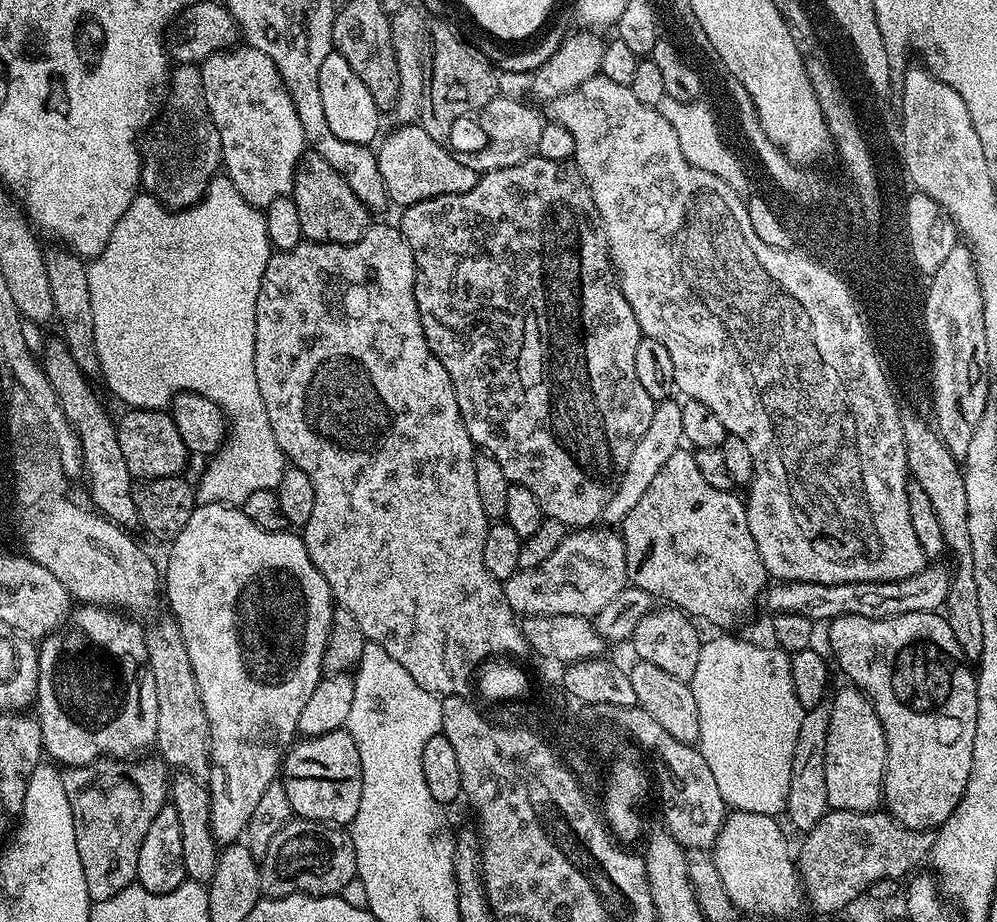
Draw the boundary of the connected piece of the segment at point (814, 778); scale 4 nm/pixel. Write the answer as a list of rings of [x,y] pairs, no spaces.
[[[821,704],[805,711],[802,723],[798,726],[797,741],[791,758],[790,789],[787,794],[786,816],[799,829],[805,832],[818,823],[828,810],[826,798],[826,737],[829,734],[829,707]]]

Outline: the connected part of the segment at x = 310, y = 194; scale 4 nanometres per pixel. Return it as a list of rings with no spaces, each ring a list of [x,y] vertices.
[[[309,151],[300,161],[290,195],[298,206],[298,218],[302,221],[305,241],[314,244],[353,244],[364,237],[364,231],[370,226],[369,208],[361,202],[358,194],[354,194],[354,190],[350,190],[350,182],[346,182],[346,178],[342,178],[342,174],[338,174],[338,170],[334,170],[334,166],[330,166],[330,162],[326,162],[326,158],[317,152]]]

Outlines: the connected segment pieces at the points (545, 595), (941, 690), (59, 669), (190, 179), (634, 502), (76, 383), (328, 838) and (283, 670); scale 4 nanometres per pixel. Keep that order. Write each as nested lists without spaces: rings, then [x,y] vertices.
[[[610,528],[579,529],[567,533],[561,545],[550,554],[542,566],[522,568],[509,580],[503,581],[506,602],[517,617],[526,616],[587,616],[595,617],[618,594],[627,587],[626,552],[623,537]]]
[[[915,612],[914,614],[898,614],[894,618],[858,618],[857,616],[840,616],[827,625],[828,644],[840,663],[840,668],[849,676],[851,683],[859,688],[869,700],[882,722],[882,730],[886,734],[886,766],[884,767],[883,803],[889,816],[894,817],[902,826],[917,830],[936,830],[950,818],[950,814],[958,806],[962,794],[966,790],[966,782],[970,778],[970,762],[974,750],[974,730],[978,714],[978,694],[976,693],[976,672],[968,669],[962,647],[954,638],[945,617],[940,612]]]
[[[77,608],[66,626],[45,636],[38,644],[40,669],[34,715],[40,721],[44,751],[57,765],[70,768],[101,758],[127,760],[139,757],[144,754],[139,752],[155,745],[158,730],[158,694],[154,690],[154,674],[148,661],[145,629],[139,628],[135,619],[107,608]]]
[[[176,64],[166,84],[166,103],[162,108],[164,125],[160,133],[143,149],[140,183],[143,191],[159,200],[165,208],[179,210],[199,204],[208,191],[208,183],[221,171],[218,130],[208,113],[202,90],[200,69],[194,64]]]
[[[676,398],[661,400],[657,403],[654,418],[650,418],[650,426],[646,429],[646,434],[642,434],[642,438],[638,438],[638,446],[634,446],[634,454],[630,458],[630,463],[626,466],[626,474],[622,474],[622,478],[614,490],[614,498],[610,498],[610,502],[606,502],[606,510],[602,510],[600,520],[605,525],[623,525],[624,519],[630,514],[630,510],[634,510],[634,506],[638,506],[642,494],[646,494],[650,482],[654,482],[658,470],[662,470],[662,466],[666,466],[670,454],[681,451],[685,438],[682,430],[680,405],[681,401]]]
[[[55,339],[45,343],[42,367],[48,375],[50,386],[54,386],[54,394],[58,394],[62,412],[66,414],[70,426],[74,426],[78,442],[82,442],[84,476],[88,480],[88,492],[92,495],[91,507],[121,528],[135,529],[138,521],[134,506],[134,477],[126,466],[126,458],[122,458],[122,446],[118,446],[117,421],[108,417],[99,394],[92,389],[93,381],[78,370],[78,362],[74,362],[68,353],[63,339]]]
[[[289,820],[259,861],[260,890],[265,897],[291,896],[294,889],[306,896],[335,896],[346,882],[357,879],[356,855],[351,835],[343,827],[322,820]]]
[[[200,504],[200,505],[199,505],[199,506],[198,506],[198,507],[196,507],[196,509],[195,509],[195,510],[194,510],[194,514],[190,514],[190,522],[186,522],[186,526],[185,526],[185,527],[184,527],[184,529],[182,529],[182,531],[180,531],[180,532],[179,532],[179,534],[177,534],[177,535],[176,535],[176,536],[175,536],[175,538],[174,538],[174,539],[173,539],[173,540],[172,540],[172,541],[171,541],[171,544],[172,544],[172,549],[170,549],[170,550],[169,550],[169,552],[168,552],[168,572],[167,572],[167,568],[166,568],[166,571],[165,571],[165,572],[164,572],[164,573],[163,573],[163,576],[162,576],[162,580],[163,580],[163,583],[164,583],[164,584],[165,584],[165,585],[166,585],[166,592],[167,592],[167,588],[168,588],[168,600],[169,600],[169,602],[170,602],[170,603],[172,603],[172,605],[170,605],[170,611],[171,611],[171,613],[172,613],[172,615],[173,615],[173,616],[175,616],[175,617],[176,617],[176,621],[178,621],[178,623],[180,623],[180,629],[181,629],[181,630],[182,630],[182,638],[183,638],[183,639],[184,639],[184,641],[185,641],[185,642],[186,642],[186,654],[190,654],[190,666],[194,666],[194,678],[198,678],[198,694],[199,694],[199,695],[200,695],[200,697],[201,697],[201,698],[202,698],[202,706],[203,706],[203,707],[204,707],[204,709],[205,709],[205,710],[206,710],[206,718],[207,718],[207,719],[208,719],[208,738],[209,738],[209,740],[211,740],[211,741],[212,741],[212,762],[211,762],[211,765],[210,765],[210,767],[209,767],[209,770],[208,770],[208,774],[207,774],[207,777],[206,777],[206,783],[207,783],[207,785],[208,785],[208,793],[209,793],[209,794],[210,794],[210,826],[211,826],[211,827],[212,827],[212,836],[213,836],[213,838],[215,838],[215,840],[216,840],[216,843],[217,843],[217,845],[220,845],[220,846],[223,846],[223,845],[225,845],[225,844],[234,844],[234,843],[237,843],[237,841],[239,841],[239,840],[240,840],[240,839],[241,839],[241,837],[243,837],[243,836],[244,836],[244,835],[245,835],[245,833],[247,833],[247,831],[248,831],[248,823],[249,823],[249,822],[250,822],[250,818],[251,818],[251,817],[252,817],[252,815],[253,815],[253,814],[254,814],[254,810],[255,810],[255,809],[256,809],[256,808],[257,808],[257,807],[258,807],[258,802],[259,802],[259,801],[260,801],[260,799],[262,799],[262,793],[264,793],[264,791],[265,791],[265,790],[266,790],[266,786],[270,786],[270,785],[271,785],[271,784],[274,784],[274,783],[277,783],[277,780],[278,780],[278,773],[279,773],[279,772],[280,772],[280,771],[281,771],[281,768],[282,768],[282,757],[283,757],[283,756],[284,756],[284,755],[285,755],[285,752],[286,752],[286,749],[287,749],[287,748],[288,748],[288,747],[289,747],[289,745],[291,745],[291,744],[292,744],[292,743],[293,743],[293,741],[295,741],[295,740],[296,740],[296,739],[297,739],[297,736],[298,736],[298,733],[297,733],[297,730],[296,730],[296,727],[297,727],[297,726],[298,726],[298,714],[302,714],[302,710],[303,710],[303,708],[305,708],[305,707],[306,707],[306,702],[307,702],[307,700],[309,700],[309,698],[310,698],[310,694],[314,694],[314,686],[318,686],[318,682],[319,682],[319,681],[320,681],[320,679],[322,679],[322,658],[323,658],[323,657],[324,657],[324,651],[325,651],[325,650],[326,650],[326,642],[327,642],[327,641],[328,641],[328,635],[329,635],[329,634],[330,634],[330,630],[331,630],[331,629],[332,629],[332,609],[333,609],[333,607],[334,607],[334,601],[333,601],[333,599],[332,599],[332,587],[330,587],[330,585],[329,585],[329,584],[328,584],[328,583],[327,583],[327,582],[326,582],[326,578],[325,578],[325,577],[324,577],[324,575],[322,575],[322,574],[321,574],[321,572],[320,572],[320,571],[319,571],[319,570],[318,570],[318,566],[314,566],[314,562],[313,562],[313,561],[312,561],[312,559],[311,559],[311,558],[310,558],[310,554],[309,554],[309,553],[308,553],[308,551],[307,551],[307,550],[306,550],[306,546],[305,546],[305,545],[304,545],[304,541],[303,541],[303,539],[301,539],[301,537],[300,537],[300,536],[299,536],[299,535],[297,535],[297,533],[296,533],[296,532],[295,532],[295,531],[292,531],[292,530],[285,530],[285,531],[283,531],[283,532],[271,532],[271,531],[270,531],[270,530],[262,530],[262,526],[254,526],[254,522],[250,522],[250,518],[246,518],[246,514],[245,514],[245,513],[244,513],[244,510],[243,510],[243,507],[240,507],[240,506],[233,506],[233,505],[231,505],[231,504]]]

